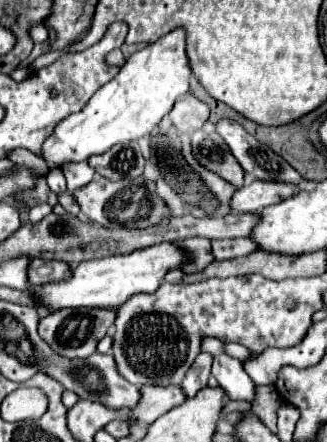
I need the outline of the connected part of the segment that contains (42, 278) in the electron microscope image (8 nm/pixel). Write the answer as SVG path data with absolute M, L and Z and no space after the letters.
M31 259L27 269L31 285L45 285L49 281L63 281L69 277L69 265L63 261L43 261Z

